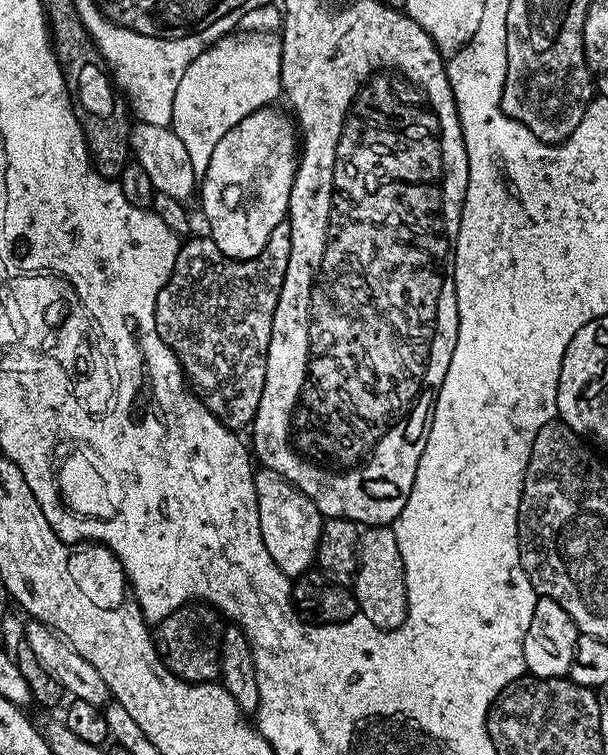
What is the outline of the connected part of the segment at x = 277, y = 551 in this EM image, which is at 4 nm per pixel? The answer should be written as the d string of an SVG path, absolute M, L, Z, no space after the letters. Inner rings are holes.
M260 470L255 473L254 479L262 542L266 542L266 550L270 550L270 558L274 558L277 572L285 578L298 577L313 567L325 517L321 516L316 503L305 492L277 472Z

